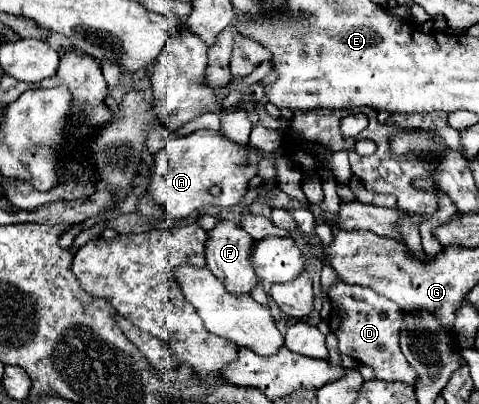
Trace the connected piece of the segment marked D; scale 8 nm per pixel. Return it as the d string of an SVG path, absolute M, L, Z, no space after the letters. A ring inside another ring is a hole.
M342 280L330 286L328 300L332 304L330 330L338 338L340 354L346 354L356 362L370 366L374 370L376 380L404 382L408 386L416 386L418 374L408 364L406 356L400 350L398 334L406 326L406 314L402 312L400 306L396 306L392 300L376 294L370 288L362 288L362 286L354 288Z

